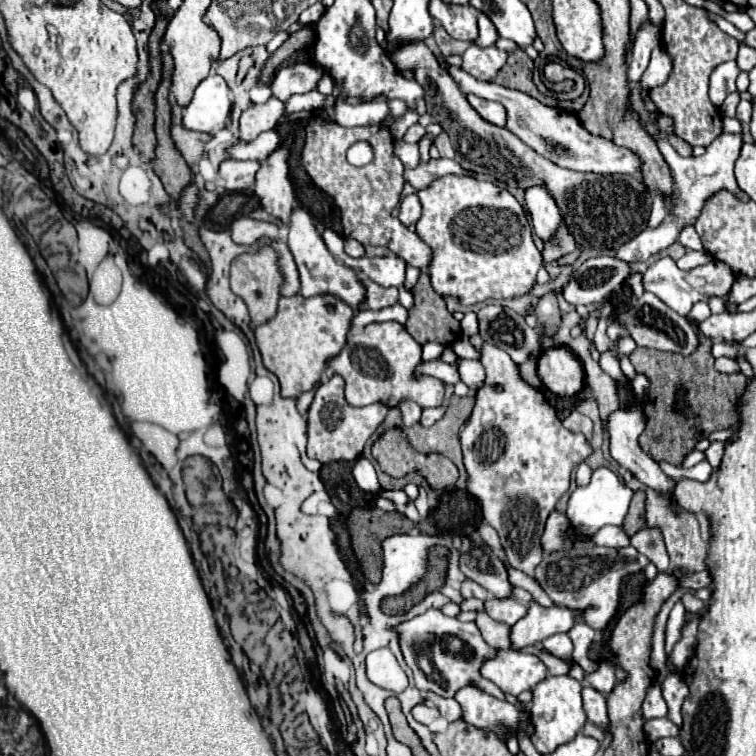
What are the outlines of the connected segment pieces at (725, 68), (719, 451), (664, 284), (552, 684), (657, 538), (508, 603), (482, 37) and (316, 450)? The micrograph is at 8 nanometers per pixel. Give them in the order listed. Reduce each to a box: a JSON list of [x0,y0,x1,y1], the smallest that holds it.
[[709,60,739,106],[705,440,725,470],[643,258,735,316],[529,676,587,754],[631,526,671,572],[485,598,525,624],[475,12,499,48],[307,374,389,464]]

